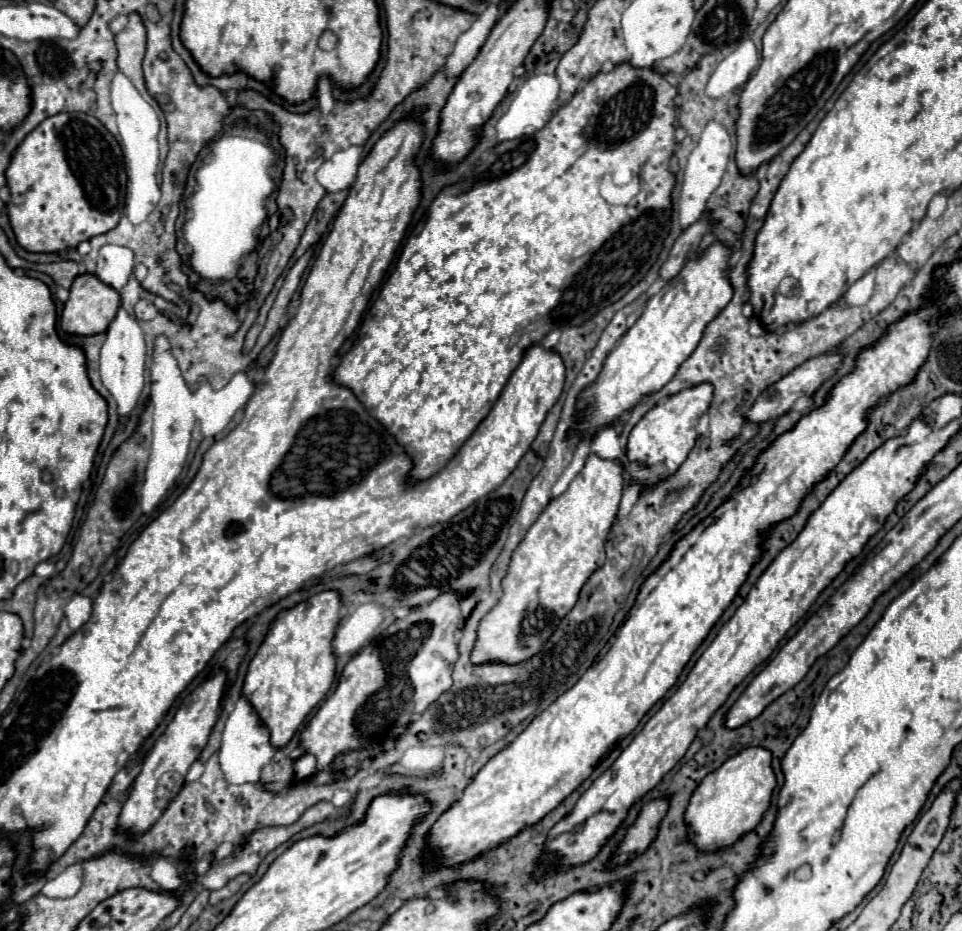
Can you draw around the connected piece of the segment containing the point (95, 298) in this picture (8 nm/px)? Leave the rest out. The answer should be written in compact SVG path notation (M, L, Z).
M82 274L74 280L74 284L70 288L70 298L64 306L64 312L60 318L60 328L62 328L62 332L78 334L78 336L94 336L96 332L106 332L106 328L112 322L112 316L116 316L118 308L120 308L120 294L114 288L106 286L92 274Z

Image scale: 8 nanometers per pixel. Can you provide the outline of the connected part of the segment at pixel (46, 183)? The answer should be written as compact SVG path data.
M56 114L44 120L16 148L12 162L6 170L6 178L10 188L10 226L16 234L18 244L28 252L52 254L66 248L76 248L80 242L116 228L120 212L124 208L126 170L120 144L100 120L88 114Z

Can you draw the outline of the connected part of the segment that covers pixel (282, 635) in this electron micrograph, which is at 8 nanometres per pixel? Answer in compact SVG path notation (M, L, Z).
M334 590L320 592L292 610L282 610L272 622L256 656L248 664L242 696L248 698L260 722L270 730L274 748L284 748L306 716L328 694L336 658L332 654L332 636L340 618L340 594Z

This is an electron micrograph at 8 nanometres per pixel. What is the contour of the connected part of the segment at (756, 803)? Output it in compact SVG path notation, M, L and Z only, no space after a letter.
M746 748L740 754L726 760L718 770L708 774L702 784L696 788L696 792L690 798L690 806L686 810L686 824L688 824L688 838L694 842L700 850L716 850L734 844L742 834L750 832L758 826L762 820L762 814L770 806L772 790L776 786L776 776L770 766L770 752L764 748Z

